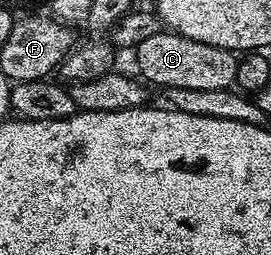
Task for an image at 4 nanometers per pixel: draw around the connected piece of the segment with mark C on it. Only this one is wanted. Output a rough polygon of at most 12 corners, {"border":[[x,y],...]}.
{"border":[[160,29],[134,48],[160,89],[231,89],[236,52]]}

